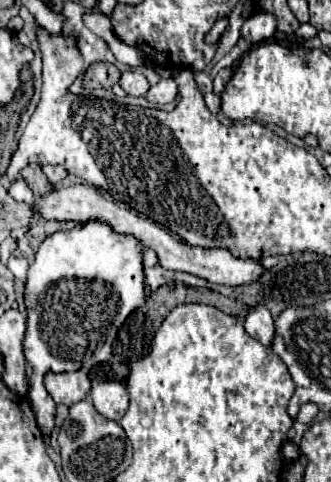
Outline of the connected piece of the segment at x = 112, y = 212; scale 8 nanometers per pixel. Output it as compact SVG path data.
M73 184L67 188L53 188L45 196L37 196L33 204L33 212L37 218L43 220L75 220L75 222L87 222L93 218L101 218L113 226L115 232L119 234L133 234L137 240L141 240L147 248L153 248L159 256L159 262L167 270L181 270L199 278L205 278L215 284L227 284L227 286L239 286L257 280L263 274L263 268L255 260L241 260L235 258L231 252L221 250L221 248L197 248L181 242L177 236L173 236L167 228L155 224L147 216L141 216L137 210L127 208L123 202L117 202L113 198L107 198L99 192L99 188L89 186L89 184Z

